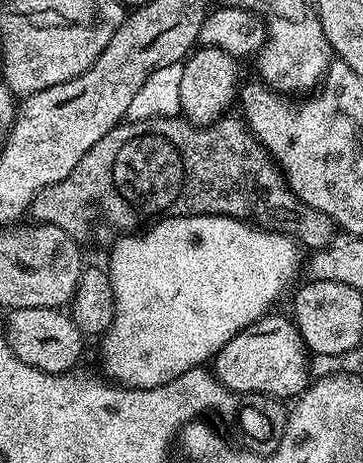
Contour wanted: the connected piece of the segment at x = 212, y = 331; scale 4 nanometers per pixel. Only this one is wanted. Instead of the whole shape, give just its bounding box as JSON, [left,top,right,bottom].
[105,216,301,387]

